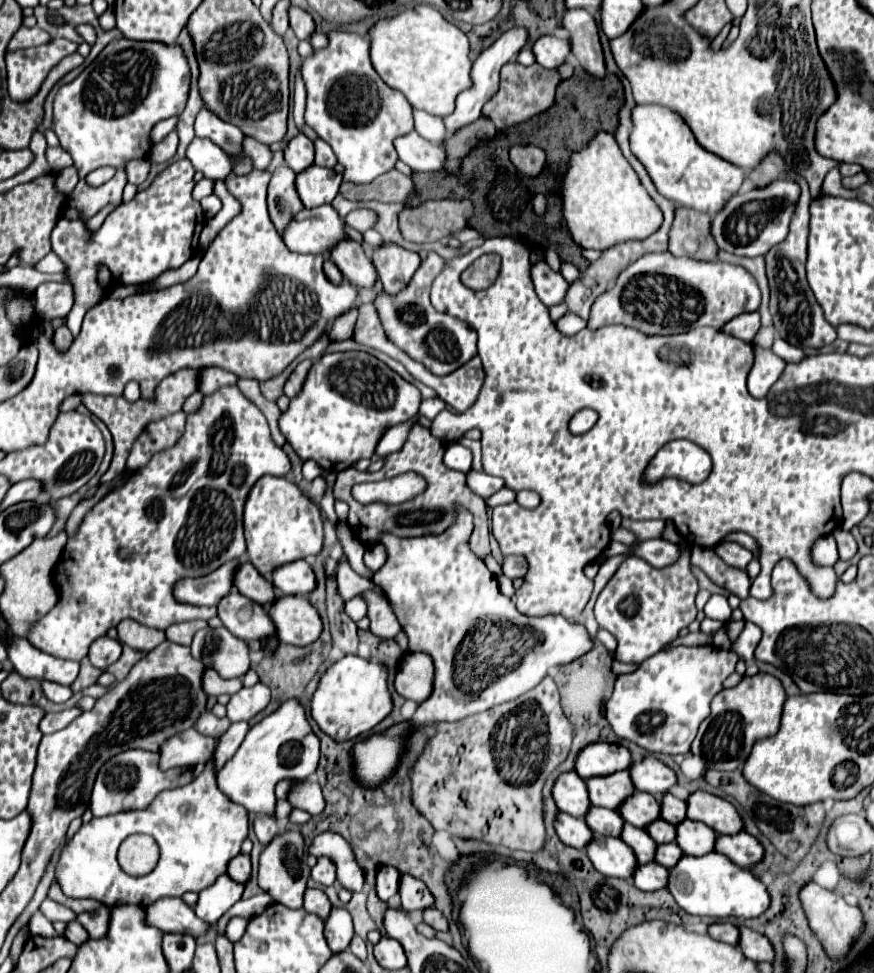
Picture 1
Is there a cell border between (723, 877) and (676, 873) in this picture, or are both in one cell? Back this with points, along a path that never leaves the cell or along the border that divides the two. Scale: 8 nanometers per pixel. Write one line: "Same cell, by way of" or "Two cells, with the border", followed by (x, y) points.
Same cell, by way of (699, 866)

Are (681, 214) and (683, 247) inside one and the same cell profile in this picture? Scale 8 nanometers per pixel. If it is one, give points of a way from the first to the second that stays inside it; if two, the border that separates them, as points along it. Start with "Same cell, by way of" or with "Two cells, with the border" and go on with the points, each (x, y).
Same cell, by way of (685, 231)

